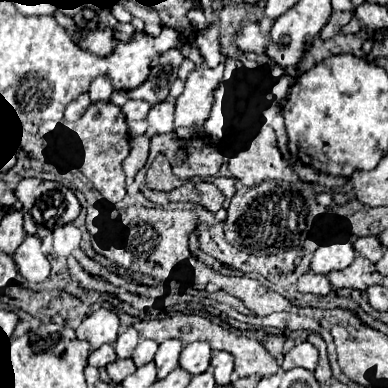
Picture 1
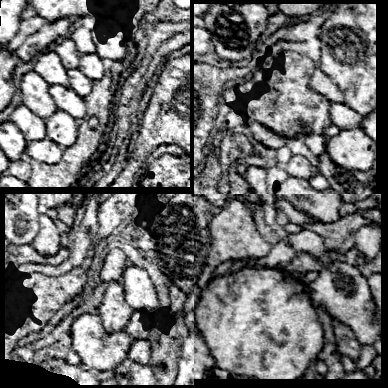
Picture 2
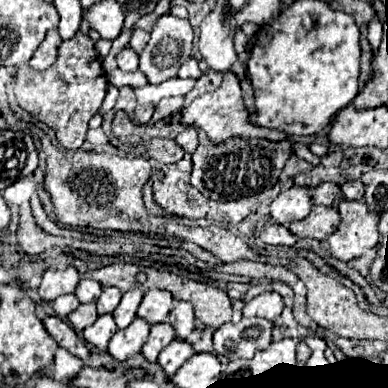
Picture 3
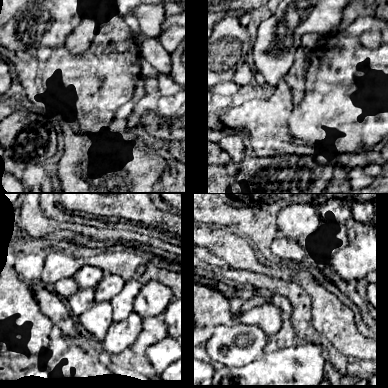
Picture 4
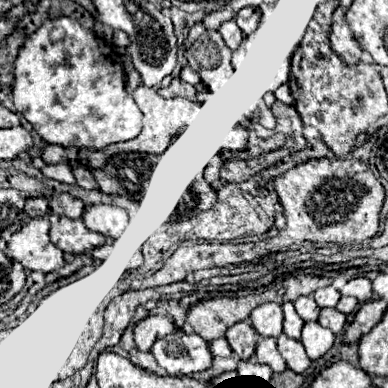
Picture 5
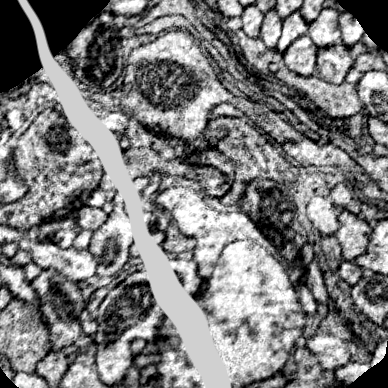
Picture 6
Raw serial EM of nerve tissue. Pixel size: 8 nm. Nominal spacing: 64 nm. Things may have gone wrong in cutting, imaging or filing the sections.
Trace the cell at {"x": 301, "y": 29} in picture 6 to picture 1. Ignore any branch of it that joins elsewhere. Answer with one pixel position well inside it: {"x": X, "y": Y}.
{"x": 166, "y": 358}

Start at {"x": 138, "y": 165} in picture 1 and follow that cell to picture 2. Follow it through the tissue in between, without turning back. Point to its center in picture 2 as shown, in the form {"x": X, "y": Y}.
{"x": 261, "y": 135}

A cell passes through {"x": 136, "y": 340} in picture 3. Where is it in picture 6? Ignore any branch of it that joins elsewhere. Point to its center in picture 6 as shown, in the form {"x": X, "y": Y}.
{"x": 315, "y": 0}

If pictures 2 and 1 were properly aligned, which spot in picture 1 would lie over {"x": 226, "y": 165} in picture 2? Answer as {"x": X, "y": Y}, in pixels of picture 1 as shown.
{"x": 177, "y": 188}

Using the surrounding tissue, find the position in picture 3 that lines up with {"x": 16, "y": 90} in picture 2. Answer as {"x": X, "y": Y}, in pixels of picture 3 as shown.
{"x": 132, "y": 356}

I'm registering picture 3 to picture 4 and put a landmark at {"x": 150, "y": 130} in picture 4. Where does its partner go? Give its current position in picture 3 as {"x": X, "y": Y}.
{"x": 126, "y": 137}

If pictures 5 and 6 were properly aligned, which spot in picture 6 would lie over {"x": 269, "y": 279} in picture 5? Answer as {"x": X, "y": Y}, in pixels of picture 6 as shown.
{"x": 272, "y": 88}

